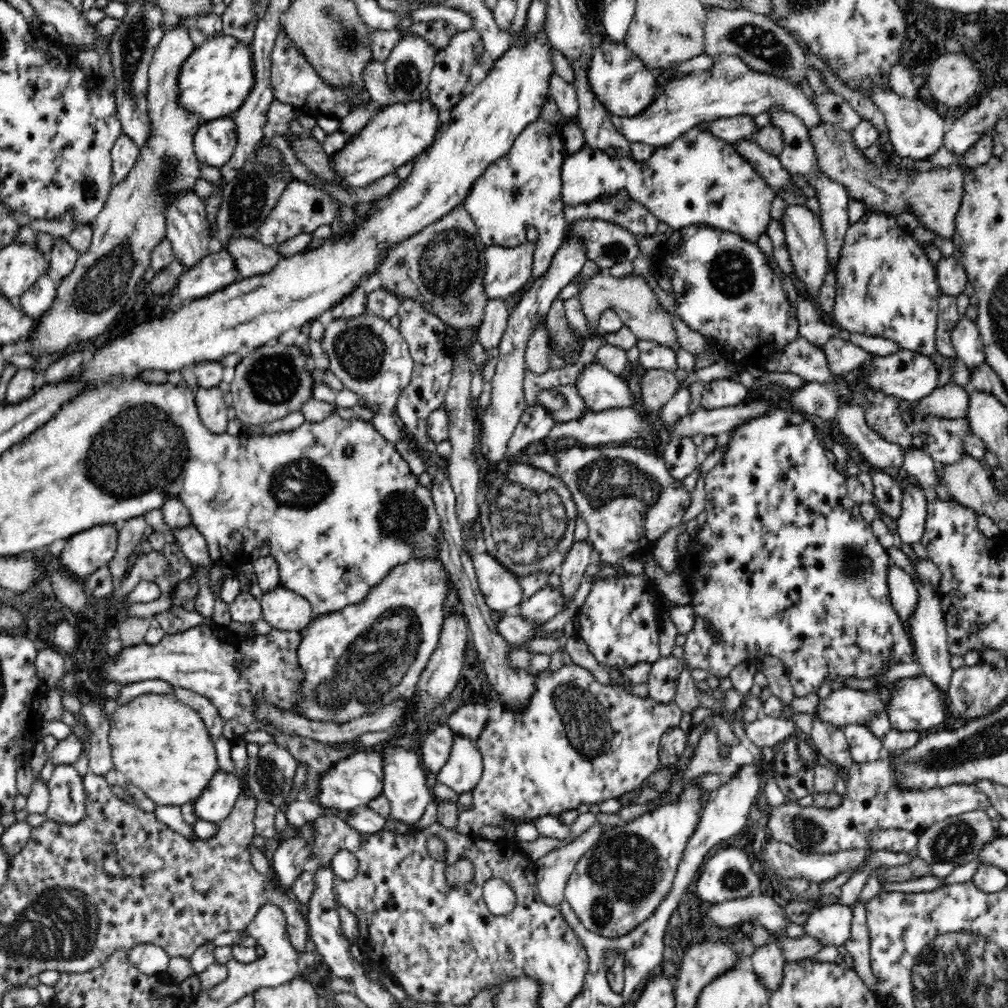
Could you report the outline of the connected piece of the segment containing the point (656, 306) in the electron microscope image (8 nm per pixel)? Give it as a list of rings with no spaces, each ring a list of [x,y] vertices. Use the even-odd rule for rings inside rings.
[[[635,271],[619,278],[612,277],[606,272],[598,274],[598,276],[590,278],[590,280],[586,280],[586,284],[582,286],[582,290],[578,292],[578,295],[582,303],[588,330],[592,336],[600,333],[598,328],[599,316],[606,309],[612,309],[616,311],[622,323],[634,332],[639,340],[654,340],[678,350],[679,344],[675,339],[671,317],[664,311],[658,301],[656,292],[646,281],[646,278]]]

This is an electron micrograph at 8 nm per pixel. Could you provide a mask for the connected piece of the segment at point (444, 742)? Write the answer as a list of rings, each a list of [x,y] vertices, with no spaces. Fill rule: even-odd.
[[[443,725],[431,731],[424,738],[420,748],[422,751],[420,761],[431,775],[436,776],[444,764],[446,764],[454,735],[449,726]]]

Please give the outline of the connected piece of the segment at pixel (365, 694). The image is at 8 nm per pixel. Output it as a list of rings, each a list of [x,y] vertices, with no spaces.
[[[438,556],[436,560],[410,560],[392,568],[390,574],[359,604],[314,616],[303,631],[302,642],[297,648],[302,677],[297,688],[299,697],[290,703],[291,710],[308,720],[344,725],[355,718],[376,714],[400,698],[409,697],[418,676],[436,650],[442,632],[447,578]]]

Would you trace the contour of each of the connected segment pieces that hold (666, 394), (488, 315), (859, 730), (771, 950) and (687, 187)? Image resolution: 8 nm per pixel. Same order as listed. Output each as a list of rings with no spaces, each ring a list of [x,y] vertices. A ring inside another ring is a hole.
[[[669,370],[646,371],[641,378],[642,400],[648,410],[660,410],[679,390],[679,380]]]
[[[489,298],[487,300],[477,334],[477,342],[485,352],[493,352],[499,346],[507,327],[509,314],[504,299]]]
[[[846,725],[844,730],[850,758],[854,763],[872,763],[883,756],[881,740],[876,738],[868,727]]]
[[[770,938],[769,944],[754,950],[748,966],[757,973],[761,985],[771,994],[782,986],[786,962],[781,955],[776,939]]]
[[[699,126],[688,130],[671,144],[657,148],[654,155],[646,161],[636,161],[633,158],[612,159],[600,150],[584,148],[577,154],[566,156],[560,177],[564,205],[591,203],[602,196],[626,190],[630,197],[646,206],[658,220],[669,224],[670,230],[690,225],[712,227],[722,232],[733,232],[752,244],[757,244],[758,238],[764,234],[771,219],[771,202],[776,197],[775,190],[756,173],[750,162],[744,161],[736,153],[732,144],[712,136]]]

